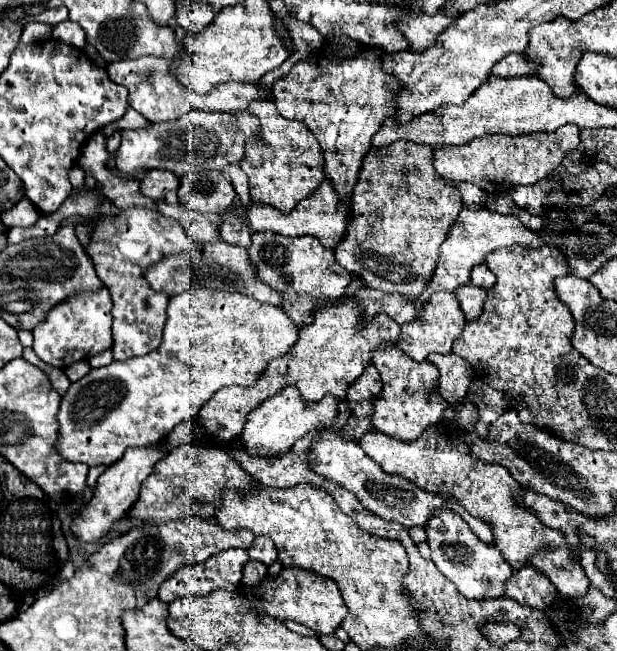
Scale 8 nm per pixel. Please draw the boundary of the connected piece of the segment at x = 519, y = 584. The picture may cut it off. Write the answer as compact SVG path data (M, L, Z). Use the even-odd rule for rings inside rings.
M523 567L519 571L513 571L511 579L507 579L505 597L511 597L539 611L547 611L559 597L559 591L541 571L535 567Z

